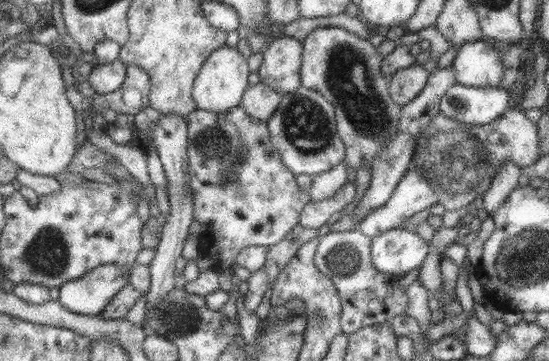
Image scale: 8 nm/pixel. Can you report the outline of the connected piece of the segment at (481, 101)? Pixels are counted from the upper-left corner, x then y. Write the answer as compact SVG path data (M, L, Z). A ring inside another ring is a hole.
M455 83L441 96L439 111L467 127L493 122L507 109L508 91L492 86L477 88Z

